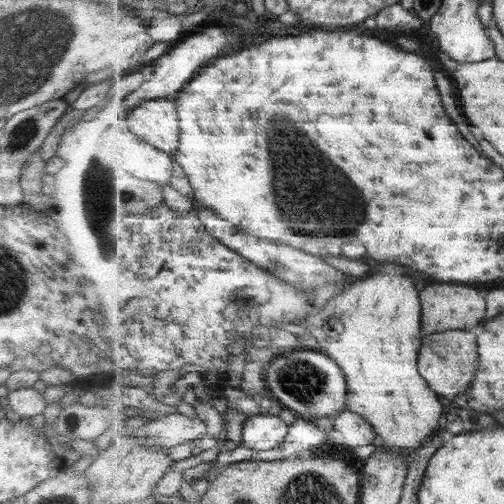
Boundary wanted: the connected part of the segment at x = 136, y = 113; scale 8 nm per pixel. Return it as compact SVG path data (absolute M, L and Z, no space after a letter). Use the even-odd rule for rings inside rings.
M151 99L130 110L125 128L159 150L174 154L180 147L181 129L175 99Z

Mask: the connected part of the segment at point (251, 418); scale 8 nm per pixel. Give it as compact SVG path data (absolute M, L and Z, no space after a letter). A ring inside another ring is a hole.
M275 413L248 415L244 422L241 445L253 451L274 450L285 442L289 427Z

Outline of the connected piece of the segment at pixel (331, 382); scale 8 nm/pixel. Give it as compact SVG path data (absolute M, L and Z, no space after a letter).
M302 348L291 352L282 351L273 358L266 368L265 380L276 406L287 408L300 418L311 420L312 416L324 424L329 416L348 408L345 375L341 366L325 353Z

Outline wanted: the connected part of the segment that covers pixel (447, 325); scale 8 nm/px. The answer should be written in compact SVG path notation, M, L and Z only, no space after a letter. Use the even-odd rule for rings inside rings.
M461 284L428 285L420 290L422 302L422 329L426 335L437 332L465 330L477 332L487 320L488 302L477 288Z

